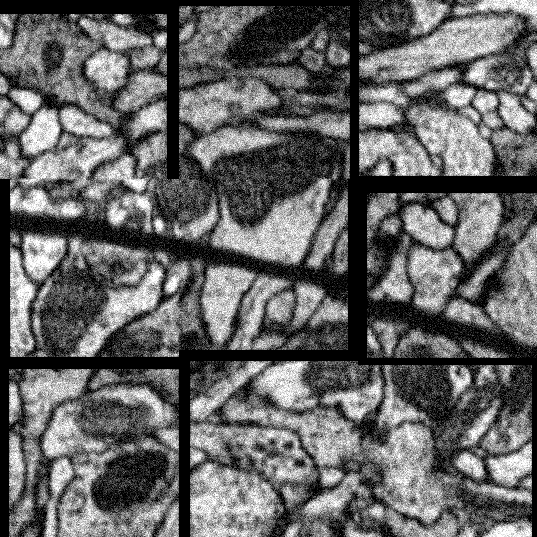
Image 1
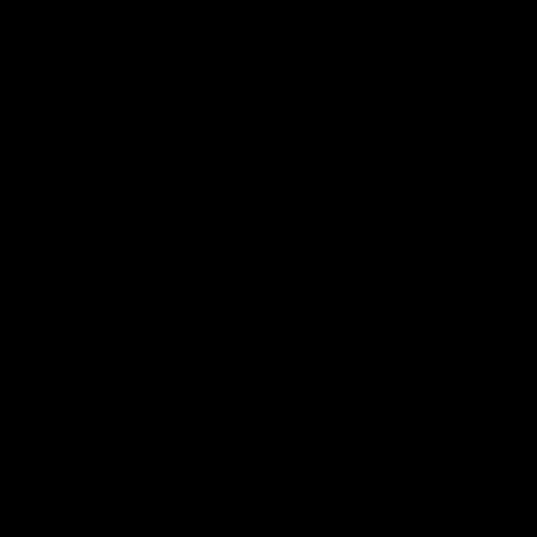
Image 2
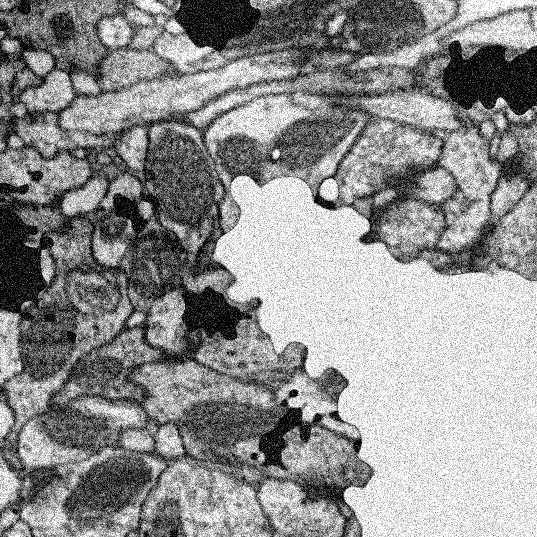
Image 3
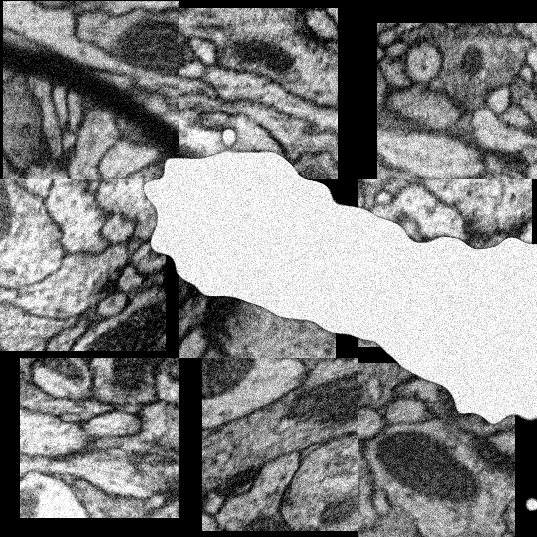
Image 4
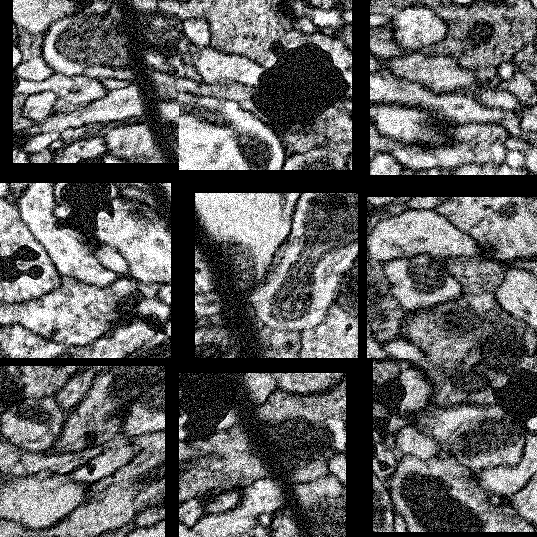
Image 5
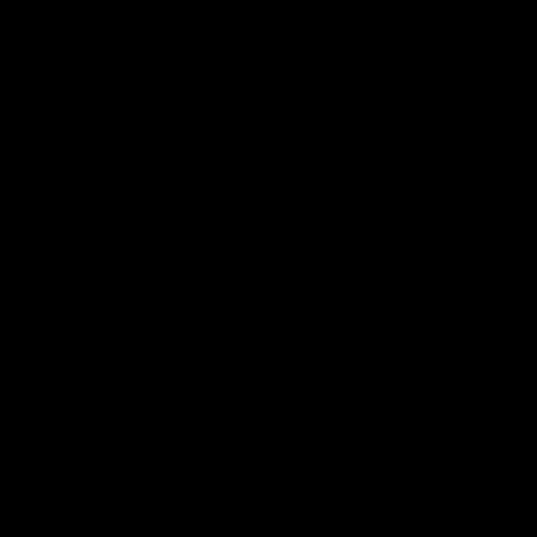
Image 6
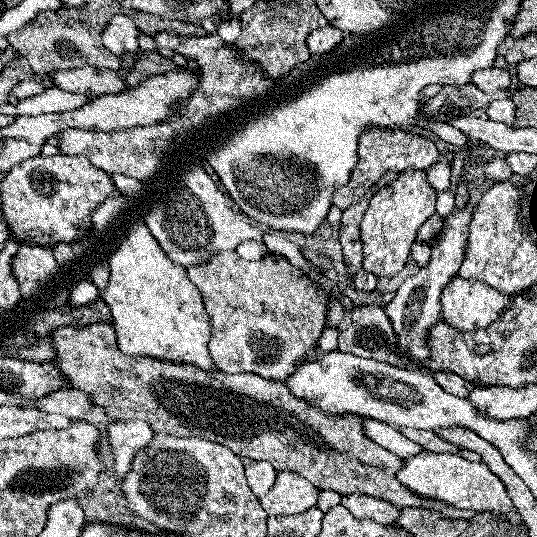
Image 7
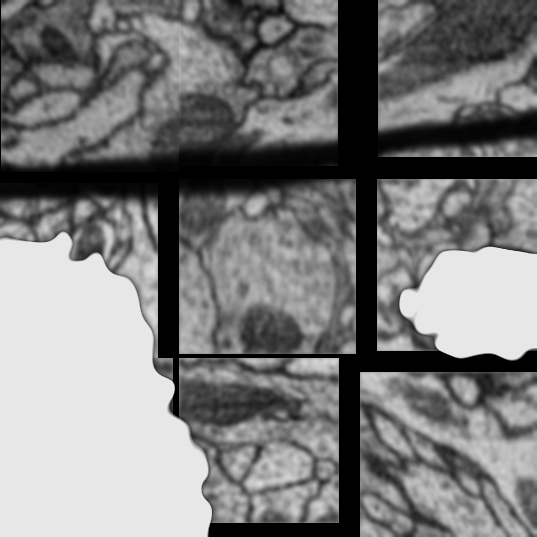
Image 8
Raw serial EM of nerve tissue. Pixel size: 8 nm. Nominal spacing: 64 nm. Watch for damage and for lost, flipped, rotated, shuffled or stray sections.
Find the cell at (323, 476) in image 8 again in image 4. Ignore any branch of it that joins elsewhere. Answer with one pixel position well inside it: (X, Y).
(213, 503)

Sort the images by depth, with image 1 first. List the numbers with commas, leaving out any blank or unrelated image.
1, 3, 4, 5, 7, 8

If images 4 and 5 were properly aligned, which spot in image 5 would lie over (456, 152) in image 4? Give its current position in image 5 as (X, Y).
(445, 120)

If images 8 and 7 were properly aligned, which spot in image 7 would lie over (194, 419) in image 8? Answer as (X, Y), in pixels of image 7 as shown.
(216, 429)

